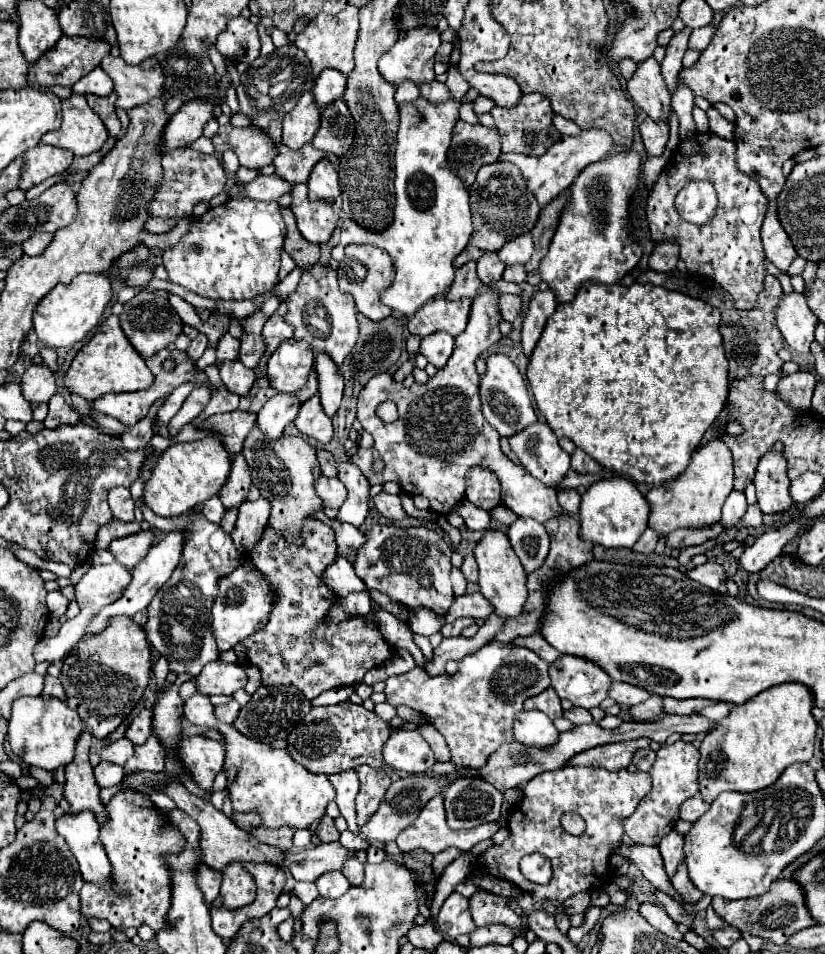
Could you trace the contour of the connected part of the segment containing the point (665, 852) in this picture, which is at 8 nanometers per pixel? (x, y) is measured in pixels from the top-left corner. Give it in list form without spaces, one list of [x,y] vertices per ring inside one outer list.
[[[672,829],[666,835],[666,839],[662,839],[662,843],[658,847],[660,847],[660,855],[664,859],[664,869],[672,877],[674,871],[676,871],[676,867],[678,867],[678,863],[682,863],[682,859],[684,859],[684,851],[682,851],[684,837],[678,831]]]

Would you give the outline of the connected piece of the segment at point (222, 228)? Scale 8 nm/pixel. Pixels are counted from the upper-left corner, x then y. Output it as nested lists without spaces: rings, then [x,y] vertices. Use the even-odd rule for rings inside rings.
[[[250,199],[244,201],[226,201],[220,207],[208,209],[200,221],[194,221],[182,239],[172,245],[170,249],[164,249],[162,261],[168,271],[168,279],[172,283],[178,283],[190,291],[194,291],[200,297],[212,299],[212,301],[252,301],[258,295],[268,293],[278,279],[278,267],[280,267],[280,253],[284,247],[284,223],[280,215],[278,203],[252,203]],[[192,245],[198,245],[200,251],[194,251]]]

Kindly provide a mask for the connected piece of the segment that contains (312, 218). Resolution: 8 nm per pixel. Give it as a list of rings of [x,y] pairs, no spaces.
[[[296,183],[290,191],[290,197],[290,209],[304,239],[310,243],[326,243],[332,231],[338,227],[338,209],[334,201],[310,201],[304,183]]]

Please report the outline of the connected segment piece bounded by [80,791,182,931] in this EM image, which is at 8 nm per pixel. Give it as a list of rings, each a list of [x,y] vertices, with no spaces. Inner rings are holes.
[[[118,793],[106,807],[110,821],[100,829],[100,841],[104,843],[108,859],[114,867],[114,881],[120,889],[128,891],[128,897],[116,899],[92,883],[84,883],[80,891],[82,915],[106,919],[114,927],[128,929],[146,923],[154,931],[160,931],[170,905],[170,873],[166,871],[166,865],[162,865],[160,855],[180,851],[182,837],[174,831],[174,827],[170,827],[170,823],[166,823],[166,815],[162,815],[142,793]]]

